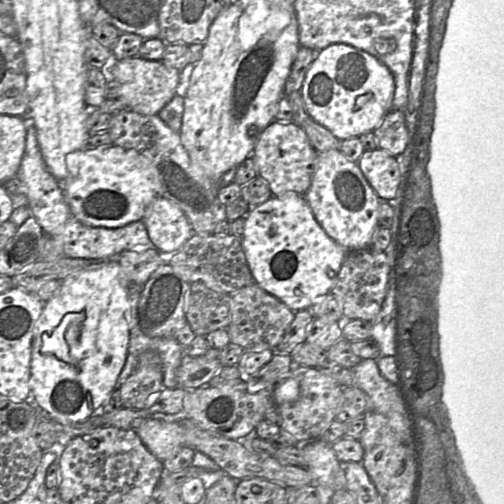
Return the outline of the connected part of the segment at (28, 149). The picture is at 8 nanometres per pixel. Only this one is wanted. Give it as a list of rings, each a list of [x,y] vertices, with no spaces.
[[[28,113],[24,115],[24,121],[27,128],[25,152],[16,176],[25,187],[27,206],[32,216],[44,233],[61,243],[67,257],[110,260],[124,250],[156,248],[143,220],[131,222],[120,228],[93,227],[77,220],[64,197],[61,182],[50,173],[44,162],[34,121]]]

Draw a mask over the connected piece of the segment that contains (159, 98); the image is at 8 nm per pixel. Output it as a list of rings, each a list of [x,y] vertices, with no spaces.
[[[130,57],[118,60],[112,69],[114,79],[120,86],[120,97],[127,109],[142,115],[158,115],[162,108],[176,95],[179,70],[161,61]]]

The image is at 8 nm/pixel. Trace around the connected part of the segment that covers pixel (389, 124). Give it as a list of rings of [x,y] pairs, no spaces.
[[[391,109],[374,130],[374,135],[378,148],[396,157],[403,152],[407,145],[407,132],[404,114],[397,109]]]

